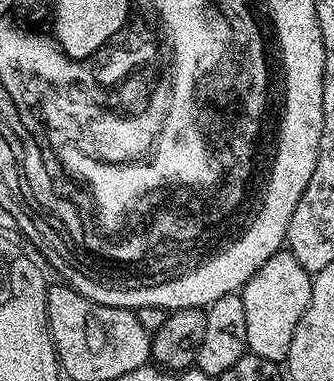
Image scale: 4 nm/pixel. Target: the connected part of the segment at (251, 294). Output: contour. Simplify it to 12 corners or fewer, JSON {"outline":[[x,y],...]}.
{"outline":[[276,252],[241,289],[247,349],[283,362],[312,275]]}

